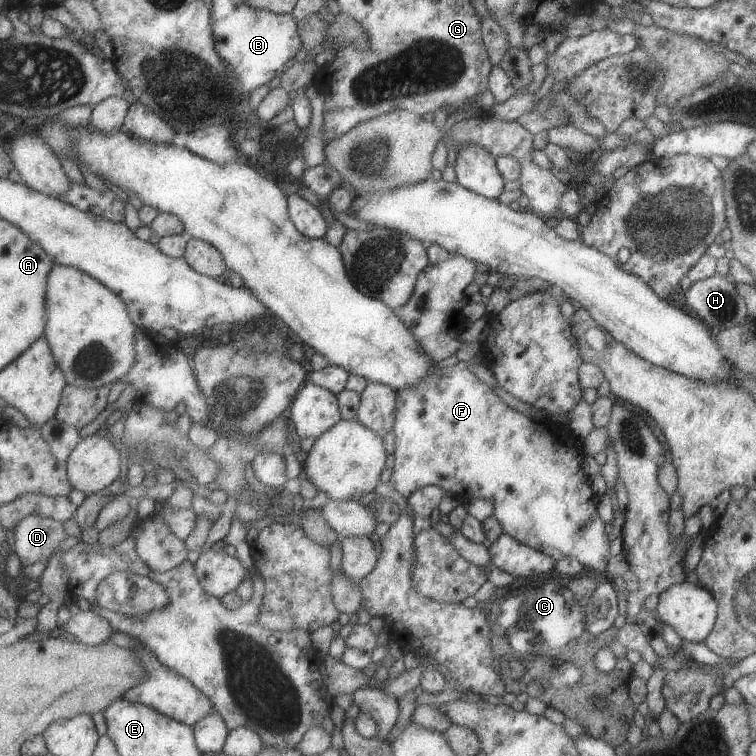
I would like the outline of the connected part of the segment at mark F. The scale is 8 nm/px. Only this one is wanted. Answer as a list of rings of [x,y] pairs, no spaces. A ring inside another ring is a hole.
[[[459,361],[454,366],[445,366],[439,368],[433,376],[429,374],[423,382],[419,382],[417,386],[409,386],[409,388],[401,388],[397,390],[397,417],[395,420],[394,434],[396,435],[396,450],[392,457],[392,477],[390,482],[395,490],[397,490],[405,498],[411,497],[417,490],[426,488],[427,486],[439,486],[443,488],[450,496],[465,502],[471,499],[484,499],[492,501],[494,504],[494,516],[499,520],[499,526],[502,533],[510,535],[511,538],[517,539],[519,543],[525,544],[533,548],[533,550],[541,551],[542,554],[553,558],[554,561],[563,558],[575,558],[583,567],[591,568],[597,572],[606,571],[607,558],[609,558],[610,538],[605,535],[604,523],[596,512],[597,497],[594,488],[590,485],[590,480],[583,470],[581,470],[581,458],[584,451],[582,442],[579,441],[567,428],[566,425],[554,422],[549,423],[545,420],[533,420],[525,416],[521,412],[509,408],[503,403],[503,400],[495,394],[493,387],[488,386],[485,382],[481,382],[469,368],[470,364]]]

